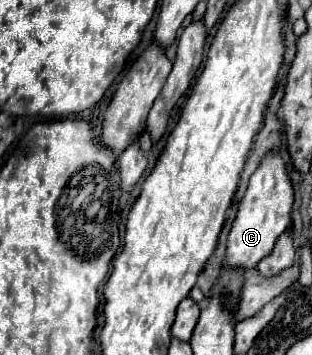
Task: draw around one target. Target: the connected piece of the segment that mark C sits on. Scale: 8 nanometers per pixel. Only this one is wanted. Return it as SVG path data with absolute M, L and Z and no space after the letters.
M273 151L261 161L259 169L249 179L247 193L239 203L237 217L229 231L225 265L241 267L245 271L255 269L257 263L273 251L279 235L289 229L291 207L293 207L293 185L287 175L287 161L281 159L279 151Z

